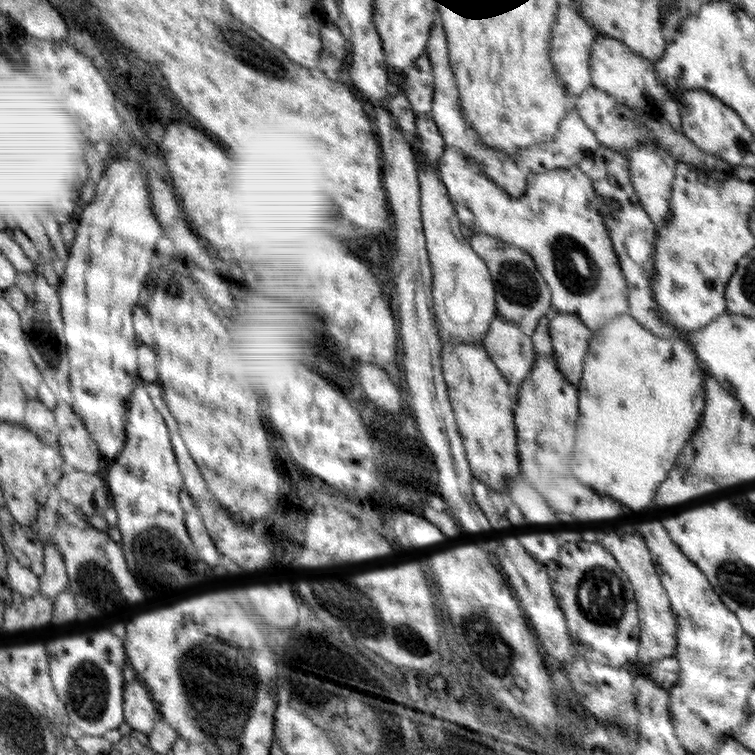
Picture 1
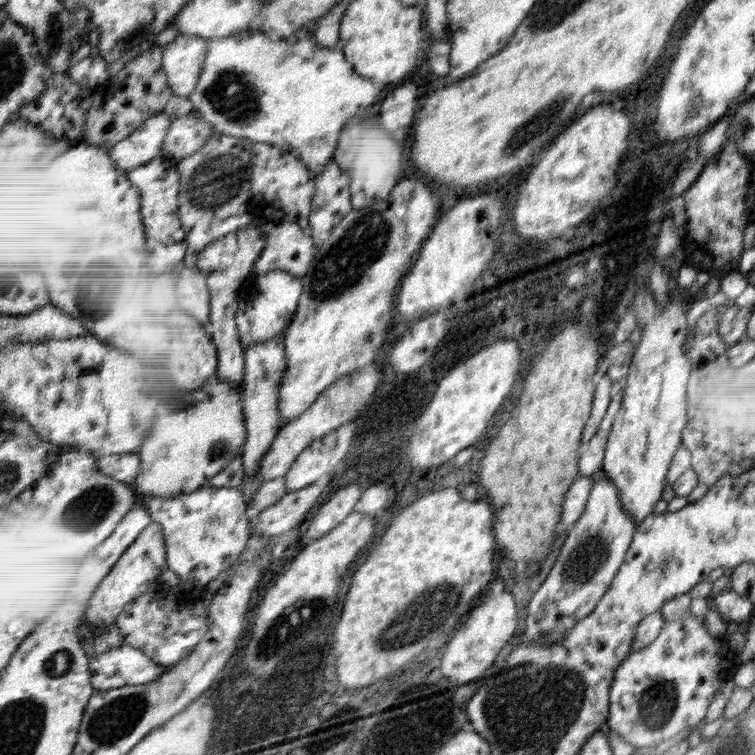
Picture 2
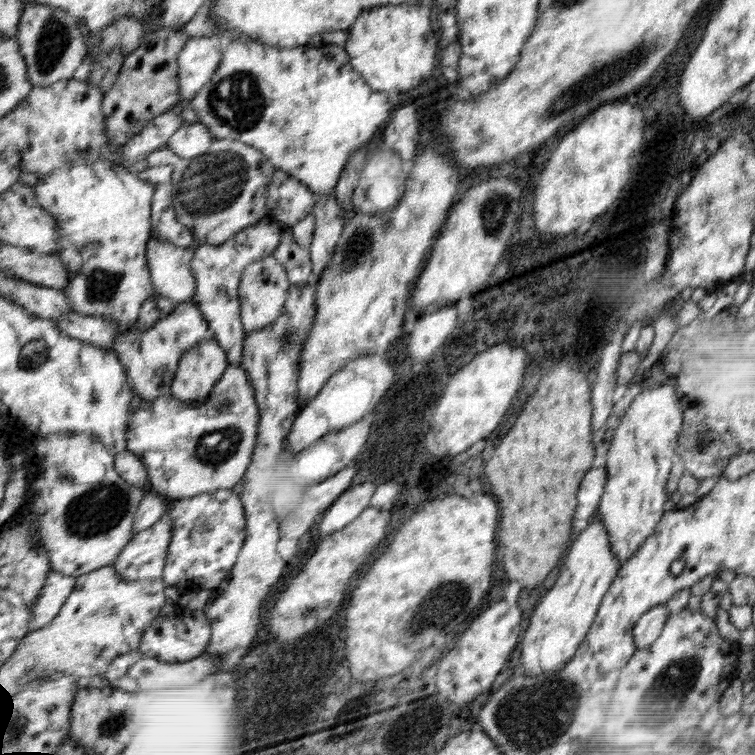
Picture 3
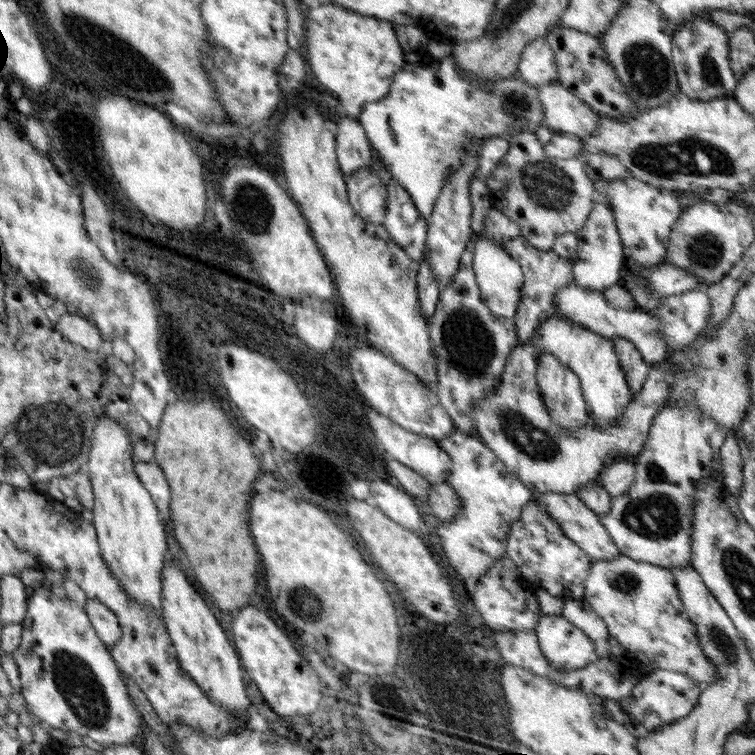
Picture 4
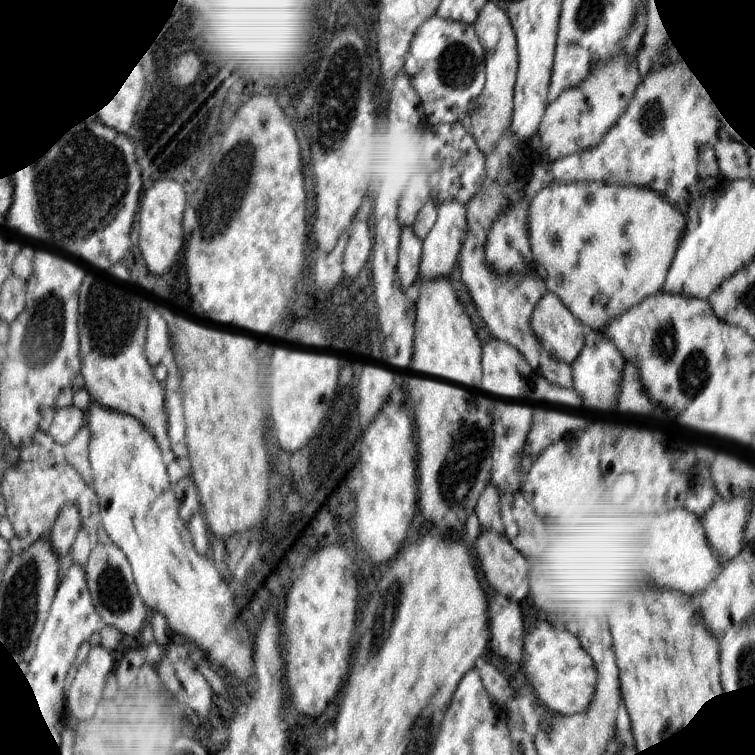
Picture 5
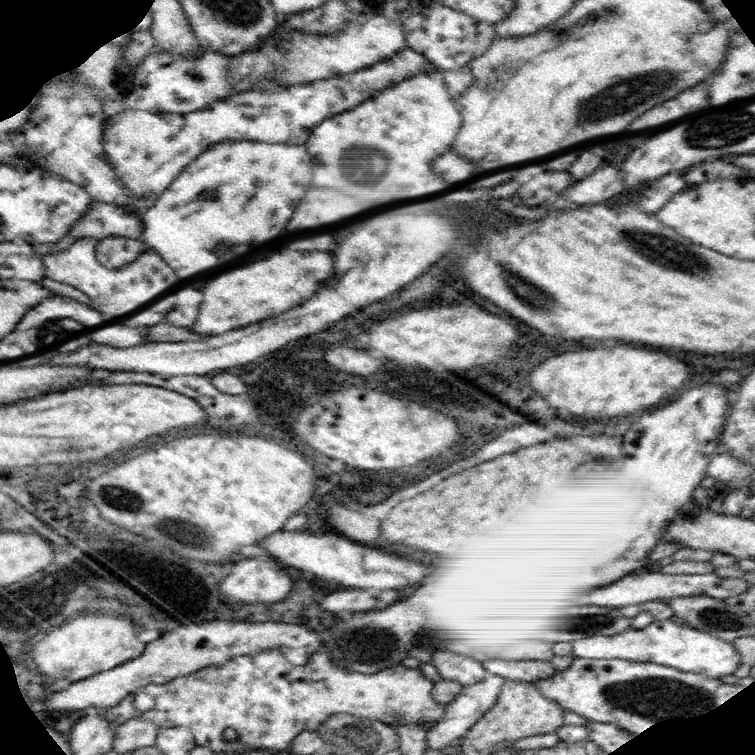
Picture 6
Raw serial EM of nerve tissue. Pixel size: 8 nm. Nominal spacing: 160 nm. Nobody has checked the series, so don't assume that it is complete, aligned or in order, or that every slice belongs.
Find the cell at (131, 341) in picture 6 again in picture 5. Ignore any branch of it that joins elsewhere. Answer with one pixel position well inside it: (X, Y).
(417, 191)

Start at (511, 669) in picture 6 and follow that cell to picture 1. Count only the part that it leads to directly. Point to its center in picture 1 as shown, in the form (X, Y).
(39, 419)

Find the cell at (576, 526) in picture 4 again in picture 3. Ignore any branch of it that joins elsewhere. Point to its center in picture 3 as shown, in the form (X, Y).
(144, 559)

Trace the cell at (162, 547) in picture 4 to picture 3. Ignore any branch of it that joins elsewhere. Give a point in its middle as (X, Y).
(644, 447)

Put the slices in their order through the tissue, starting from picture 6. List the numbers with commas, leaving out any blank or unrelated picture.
6, 1, 5, 2, 3, 4

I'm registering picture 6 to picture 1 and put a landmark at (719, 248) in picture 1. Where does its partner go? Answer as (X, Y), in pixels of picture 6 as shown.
(294, 32)

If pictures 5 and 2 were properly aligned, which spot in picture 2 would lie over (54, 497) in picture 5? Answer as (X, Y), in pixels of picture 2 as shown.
(723, 426)

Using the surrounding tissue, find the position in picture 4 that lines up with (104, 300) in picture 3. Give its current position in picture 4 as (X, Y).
(650, 300)

